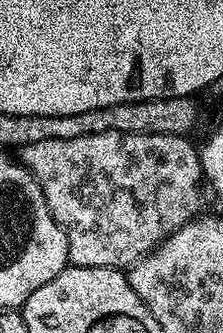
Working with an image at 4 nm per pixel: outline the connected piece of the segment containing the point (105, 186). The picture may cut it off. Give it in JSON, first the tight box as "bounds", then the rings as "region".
{"bounds":[19,132,203,268],"region":[[[99,132],[91,136],[75,136],[75,140],[39,140],[39,144],[20,147],[19,161],[29,169],[33,179],[41,186],[41,196],[51,212],[51,216],[63,228],[69,241],[69,261],[75,266],[111,266],[128,268],[140,258],[156,250],[183,224],[202,213],[201,186],[203,187],[203,163],[198,147],[189,143],[188,137],[179,134],[124,134],[123,132]]]}

